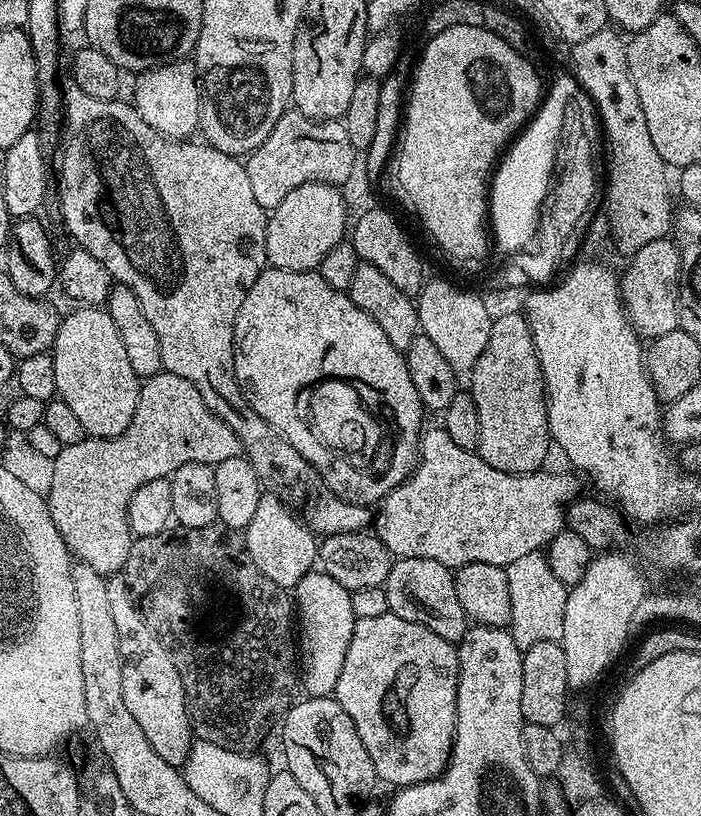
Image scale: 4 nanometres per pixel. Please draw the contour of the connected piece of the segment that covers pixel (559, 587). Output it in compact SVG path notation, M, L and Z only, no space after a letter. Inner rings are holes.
M543 551L531 552L507 564L506 571L510 582L510 631L516 645L523 650L538 642L559 641L569 585L550 574L547 555Z

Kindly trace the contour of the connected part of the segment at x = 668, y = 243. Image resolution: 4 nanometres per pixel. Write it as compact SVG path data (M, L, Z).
M672 238L646 242L627 261L628 269L619 277L624 311L637 336L655 338L680 327L680 250Z

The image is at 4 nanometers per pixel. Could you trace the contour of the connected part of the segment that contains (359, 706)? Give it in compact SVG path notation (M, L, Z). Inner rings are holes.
M388 611L378 614L378 618L362 618L354 626L350 647L346 649L346 663L342 674L338 674L338 686L334 698L350 714L366 754L374 762L377 781L396 784L397 789L408 788L411 784L421 784L433 780L444 771L452 753L452 743L456 733L456 695L458 694L458 674L460 673L460 653L457 645L438 638L434 630L418 626L418 622L406 622Z

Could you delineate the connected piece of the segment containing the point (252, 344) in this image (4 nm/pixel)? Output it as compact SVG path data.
M271 266L265 268L262 274L258 274L258 282L248 288L234 326L234 374L246 402L255 412L262 414L262 418L266 418L270 426L282 429L289 438L295 437L296 392L300 389L300 384L308 384L308 380L316 380L316 376L324 376L324 372L336 372L336 376L352 376L355 380L362 381L373 396L392 400L392 413L400 440L396 440L394 478L388 485L392 489L397 488L416 471L420 437L425 427L424 416L426 417L422 398L418 398L414 382L410 382L410 370L404 361L404 353L391 345L390 338L382 334L382 326L378 326L378 322L374 322L374 318L370 318L366 310L354 306L347 291L330 286L330 282L326 282L319 271L295 272Z

